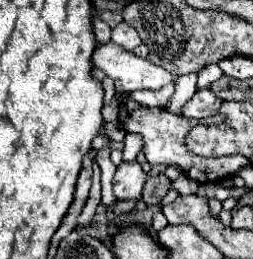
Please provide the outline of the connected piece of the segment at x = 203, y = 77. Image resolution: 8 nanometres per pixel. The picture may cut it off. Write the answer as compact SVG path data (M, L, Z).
M211 63L211 65L205 65L201 71L199 71L199 79L197 79L197 87L209 87L213 81L217 81L223 73L219 71L219 65L217 63Z

